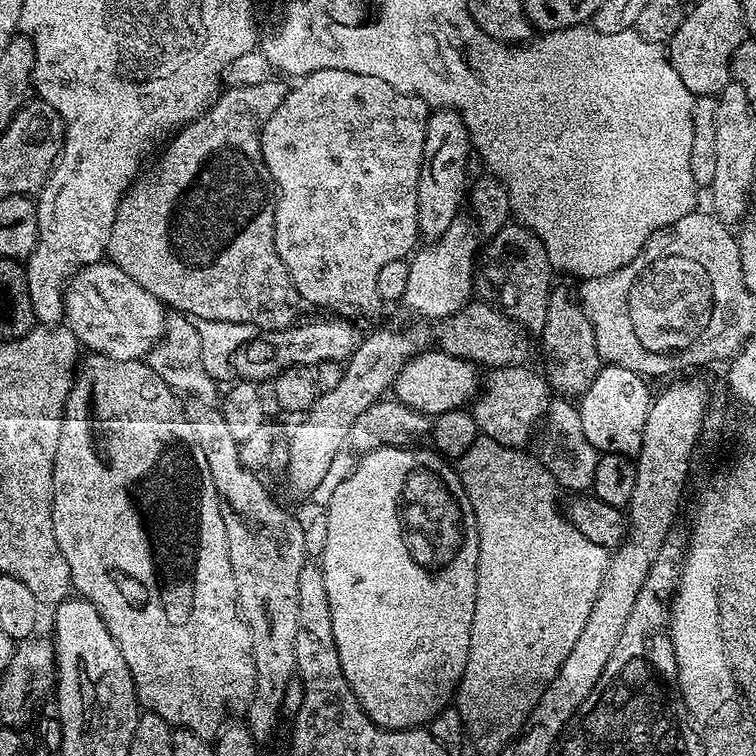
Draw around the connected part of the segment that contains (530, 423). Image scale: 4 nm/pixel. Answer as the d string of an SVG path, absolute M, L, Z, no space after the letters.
M506 364L501 368L492 368L485 380L483 377L482 391L470 404L481 437L507 448L523 449L532 431L534 436L548 410L550 385L541 373L539 376L534 369L528 367L524 364Z

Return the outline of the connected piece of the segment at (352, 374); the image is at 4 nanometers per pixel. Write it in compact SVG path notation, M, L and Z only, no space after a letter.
M380 328L357 343L346 361L341 382L332 390L317 395L311 410L303 413L301 420L304 421L293 430L292 437L287 437L289 458L282 475L288 483L290 495L307 497L313 492L318 482L322 481L334 454L345 447L350 426L354 426L354 418L358 418L366 406L374 406L374 402L387 393L384 391L393 387L396 375L417 351L418 345L410 333L395 332L392 328Z

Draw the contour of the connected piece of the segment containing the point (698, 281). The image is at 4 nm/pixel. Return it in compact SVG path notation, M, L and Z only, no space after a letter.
M658 254L630 278L626 292L626 312L638 344L654 356L670 358L686 352L708 332L718 302L714 274L708 266L684 254Z

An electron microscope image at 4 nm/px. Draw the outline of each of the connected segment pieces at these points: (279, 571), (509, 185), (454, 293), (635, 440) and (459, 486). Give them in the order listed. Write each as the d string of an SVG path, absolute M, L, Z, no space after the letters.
M196 406L190 419L210 466L216 494L226 509L224 525L230 550L230 566L236 579L236 603L252 635L252 657L256 663L256 689L246 705L246 727L257 745L272 740L284 712L286 686L297 675L298 574L306 562L304 528L268 493L257 473L242 466L240 441L230 434L223 411Z
M472 22L468 25L468 44L460 44L460 52L464 52L464 64L436 64L436 101L432 103L431 107L433 109L455 108L460 113L468 131L468 137L472 140L475 155L480 155L481 162L488 167L485 169L491 175L497 176L504 183L504 189L508 192L508 207L511 215L539 238L548 255L548 263L552 265L553 269L560 271L561 268L562 271L569 272L572 276L580 276L579 278L605 276L614 270L618 270L626 262L633 260L640 253L640 247L658 230L662 230L666 226L678 222L678 218L690 214L697 207L696 195L698 195L698 189L694 178L690 174L690 166L688 165L688 151L690 150L690 138L692 137L692 101L694 99L694 92L691 92L684 85L684 80L680 77L679 70L668 61L668 56L664 53L665 49L661 45L646 42L634 30L623 32L622 34L598 34L591 26L560 26L555 30L545 31L543 34L545 36L537 35L527 46L509 46L500 44L497 40L492 40L482 29Z
M460 214L455 220L450 222L448 229L440 236L435 237L423 248L417 247L411 253L408 260L408 270L410 278L406 281L406 292L402 301L403 307L406 306L416 316L425 316L428 320L443 321L445 316L453 316L460 311L465 304L469 303L470 297L474 292L474 265L478 260L478 229L471 219L468 220Z
M608 364L601 367L588 389L580 393L578 407L582 430L597 453L613 452L629 458L639 453L642 434L646 430L646 418L654 399L653 393L648 393L648 384L649 381L634 370Z
M393 446L390 448L375 448L372 452L363 453L357 462L357 468L345 481L334 491L333 497L326 507L328 513L328 529L324 532L324 560L319 561L320 569L326 580L326 598L330 598L330 618L334 626L334 646L338 646L338 662L342 662L342 674L346 674L346 682L350 682L350 686L354 690L354 694L358 698L360 707L375 724L382 728L398 729L398 728L415 728L424 726L431 721L433 716L437 716L442 709L449 707L450 701L453 699L454 693L457 691L458 685L464 671L466 670L466 662L468 661L468 651L470 650L470 626L474 618L474 602L476 601L476 563L480 555L478 554L478 526L472 520L472 507L470 506L470 498L464 492L464 483L460 481L459 471L455 467L452 468L447 459L441 456L439 452L431 447L416 448L420 446Z

